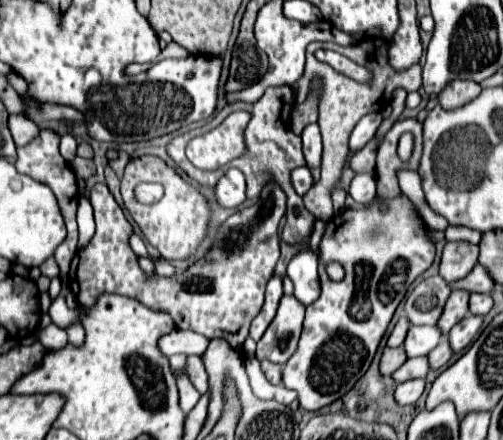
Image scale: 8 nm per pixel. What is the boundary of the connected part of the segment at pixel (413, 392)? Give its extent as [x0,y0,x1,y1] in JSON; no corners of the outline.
[394,380,424,406]

